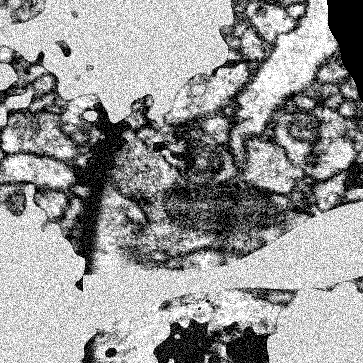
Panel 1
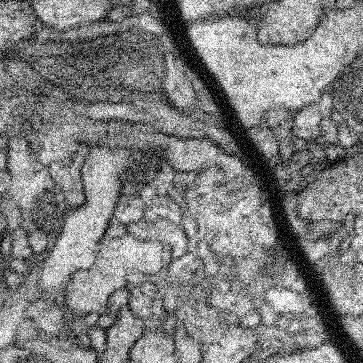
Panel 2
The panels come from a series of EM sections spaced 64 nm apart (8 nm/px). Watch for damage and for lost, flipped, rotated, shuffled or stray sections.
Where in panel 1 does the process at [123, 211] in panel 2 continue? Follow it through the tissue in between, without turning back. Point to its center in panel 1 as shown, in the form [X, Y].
[216, 126]

